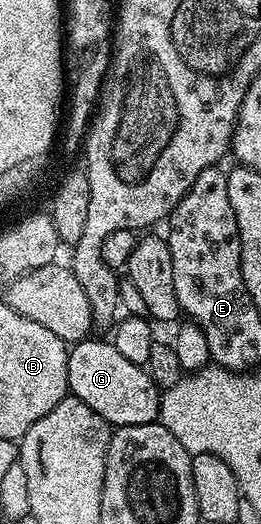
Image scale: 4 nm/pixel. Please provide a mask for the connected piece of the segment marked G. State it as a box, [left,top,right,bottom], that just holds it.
[66,339,160,427]

